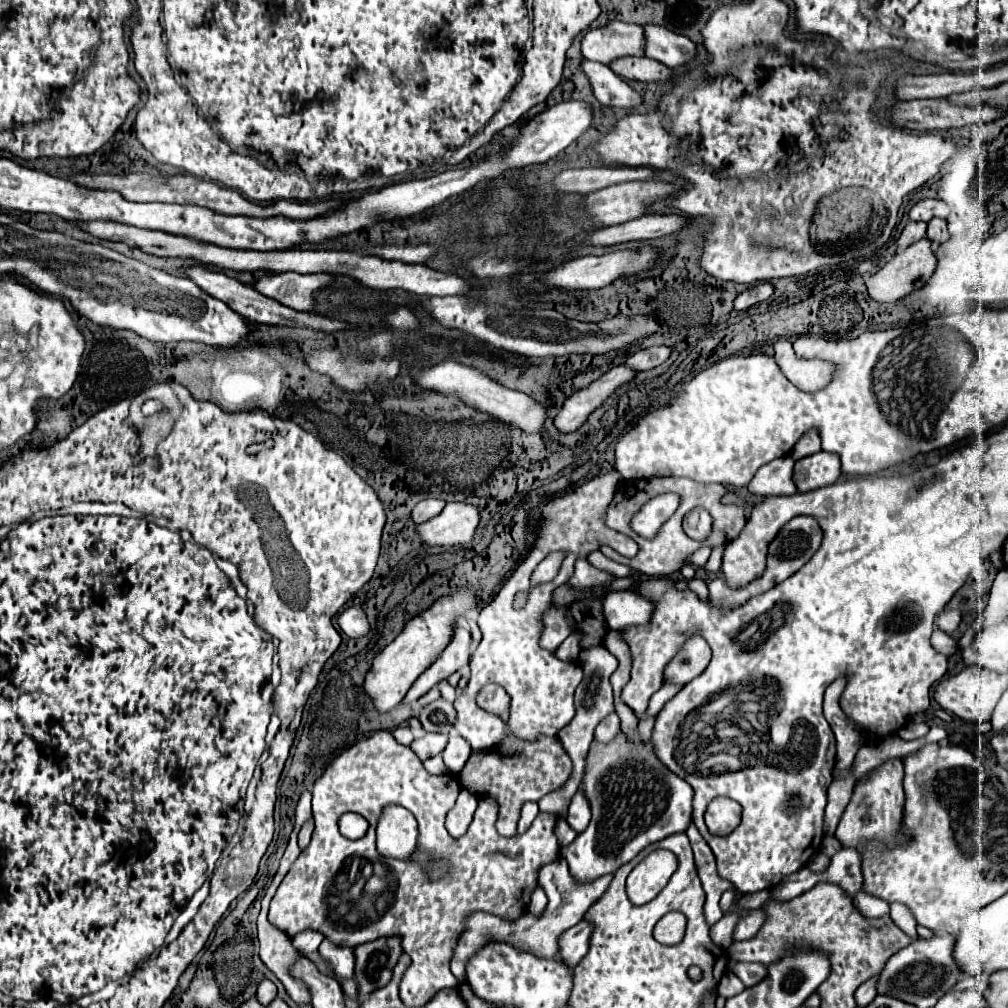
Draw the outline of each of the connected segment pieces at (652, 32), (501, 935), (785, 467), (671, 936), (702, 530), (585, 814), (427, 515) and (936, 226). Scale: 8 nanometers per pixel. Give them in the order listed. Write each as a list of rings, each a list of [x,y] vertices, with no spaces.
[[[644,24],[642,28],[644,28],[644,38],[646,38],[644,54],[670,68],[686,64],[696,52],[696,46],[692,40],[664,26]]]
[[[558,858],[550,864],[544,864],[538,873],[538,884],[546,890],[546,896],[548,896],[548,906],[544,908],[544,912],[540,916],[534,916],[532,912],[524,912],[520,914],[520,918],[516,920],[504,920],[504,918],[498,918],[496,914],[484,914],[482,910],[474,912],[474,914],[468,914],[466,920],[464,920],[464,930],[454,946],[454,954],[452,954],[452,960],[450,960],[450,970],[452,974],[464,982],[464,964],[466,960],[478,950],[482,948],[484,944],[488,944],[490,940],[498,940],[498,942],[508,942],[516,948],[522,948],[522,950],[530,950],[538,956],[544,956],[544,958],[550,958],[550,956],[556,956],[560,952],[560,946],[558,946],[558,938],[562,936],[564,930],[576,926],[584,914],[588,912],[588,908],[600,900],[600,896],[608,890],[612,882],[612,874],[606,874],[590,884],[578,884],[574,882],[574,878],[570,876],[568,872],[568,866],[566,866],[566,860],[564,858]]]
[[[792,456],[776,458],[774,462],[768,462],[762,466],[754,478],[748,484],[748,490],[752,494],[760,496],[790,496],[796,492],[796,486],[792,482]]]
[[[668,912],[664,918],[658,920],[658,924],[654,928],[654,938],[660,944],[674,946],[674,944],[682,942],[684,930],[686,930],[686,918],[684,918],[684,914],[680,914],[680,912]]]
[[[694,508],[684,518],[684,532],[694,540],[704,540],[710,534],[712,518],[704,508]]]
[[[578,790],[578,792],[574,794],[566,822],[568,822],[576,832],[584,832],[584,830],[586,830],[586,826],[588,826],[588,822],[590,822],[590,804],[588,804],[588,798],[582,794],[582,790]]]
[[[422,500],[422,502],[418,502],[418,504],[414,506],[414,510],[412,510],[412,520],[414,520],[416,524],[422,524],[422,522],[438,516],[438,514],[442,512],[444,504],[446,504],[444,500]]]
[[[934,218],[928,222],[928,240],[934,240],[934,242],[946,242],[950,236],[948,236],[948,228],[946,228],[946,220],[942,218]]]

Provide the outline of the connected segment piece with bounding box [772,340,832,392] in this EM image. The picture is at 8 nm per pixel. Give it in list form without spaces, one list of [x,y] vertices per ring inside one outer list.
[[[788,340],[774,342],[774,356],[784,375],[800,390],[814,392],[824,388],[832,378],[832,364],[822,360],[800,360],[796,358]]]

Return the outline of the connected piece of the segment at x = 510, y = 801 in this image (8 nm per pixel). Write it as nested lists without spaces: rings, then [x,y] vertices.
[[[506,738],[502,744],[494,746],[490,754],[482,756],[470,756],[462,772],[458,774],[458,780],[464,788],[478,796],[492,796],[500,804],[500,814],[496,828],[502,836],[514,836],[516,834],[516,822],[518,822],[518,810],[528,800],[540,800],[548,792],[560,788],[572,772],[572,762],[558,742],[558,738],[538,738],[536,742],[524,742],[516,738]]]

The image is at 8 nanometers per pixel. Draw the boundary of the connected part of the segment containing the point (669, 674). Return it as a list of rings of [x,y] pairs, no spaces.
[[[686,640],[664,670],[664,684],[684,686],[700,676],[710,662],[710,646],[706,640]]]

